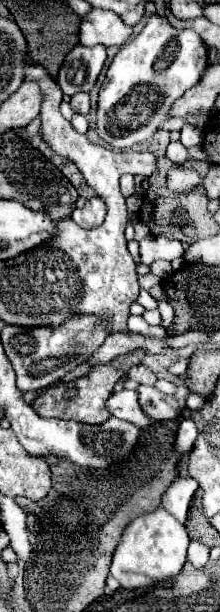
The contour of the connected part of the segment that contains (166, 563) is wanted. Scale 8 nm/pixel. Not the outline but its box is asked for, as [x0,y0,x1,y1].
[111,507,189,589]

